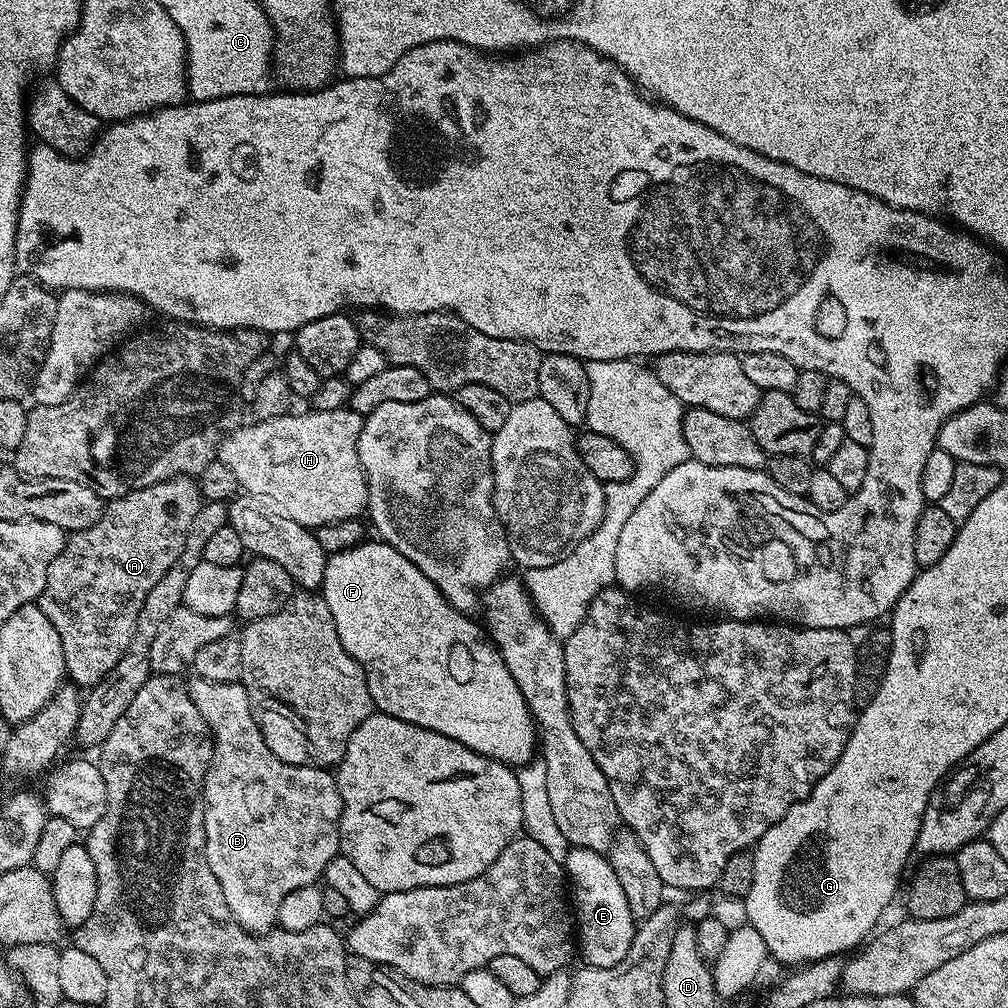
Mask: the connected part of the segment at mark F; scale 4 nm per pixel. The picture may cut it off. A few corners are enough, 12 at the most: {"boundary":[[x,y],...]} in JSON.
{"boundary":[[392,543],[322,595],[375,711],[509,766],[538,729],[485,629]]}

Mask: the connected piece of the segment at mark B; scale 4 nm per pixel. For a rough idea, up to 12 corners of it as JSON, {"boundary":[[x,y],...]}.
{"boundary":[[192,678],[204,853],[244,929],[341,851],[327,768],[282,762],[249,689]]}

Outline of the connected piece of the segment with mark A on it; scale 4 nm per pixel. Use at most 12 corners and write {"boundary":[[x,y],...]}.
{"boundary":[[163,480],[67,537],[38,603],[66,676],[118,666],[201,507]]}

